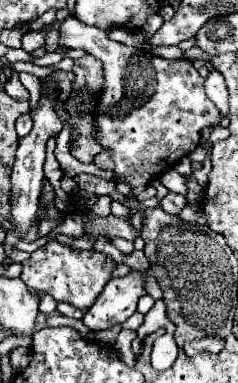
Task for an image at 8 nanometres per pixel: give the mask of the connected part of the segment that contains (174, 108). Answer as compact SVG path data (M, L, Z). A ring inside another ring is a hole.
M66 17L62 23L58 23L58 33L60 33L60 45L72 49L74 47L84 49L104 63L106 83L98 95L98 103L94 111L94 133L92 133L94 141L102 145L102 151L94 157L94 165L100 169L114 171L112 177L114 183L128 183L132 189L130 197L144 191L152 179L172 169L182 157L190 155L200 145L200 133L204 127L218 125L220 111L206 97L204 77L196 71L196 67L190 61L186 59L168 61L140 47L128 47L116 43L108 37L106 31L98 27L86 27L76 17Z

